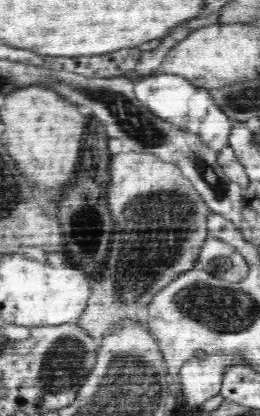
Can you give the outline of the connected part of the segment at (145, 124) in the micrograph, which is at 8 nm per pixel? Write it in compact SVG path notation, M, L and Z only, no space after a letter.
M17 62L17 88L41 84L57 94L67 96L69 102L77 106L85 106L93 112L97 120L103 122L110 138L118 138L122 142L123 151L133 151L143 154L153 154L163 162L176 164L183 176L192 182L207 207L216 214L227 218L237 228L243 221L241 216L244 210L243 185L236 184L225 176L219 154L209 148L197 134L181 130L172 122L163 120L151 112L134 95L134 78L118 76L111 78L85 78L81 74L65 72L65 70L47 70L39 66L29 66Z

